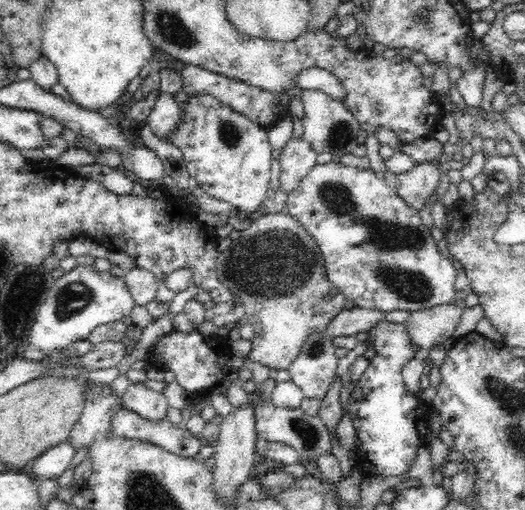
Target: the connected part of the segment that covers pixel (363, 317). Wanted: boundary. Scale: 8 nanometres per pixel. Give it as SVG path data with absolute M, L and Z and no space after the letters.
M353 307L351 310L344 309L329 322L325 334L328 338L331 338L356 335L358 332L367 332L375 324L379 324L384 319L385 314L381 310L368 310L358 307Z

